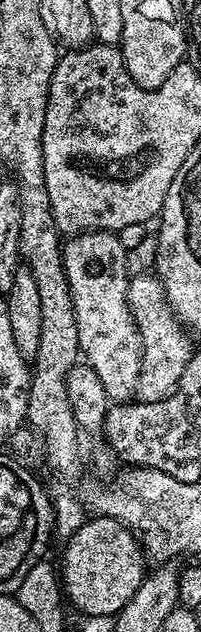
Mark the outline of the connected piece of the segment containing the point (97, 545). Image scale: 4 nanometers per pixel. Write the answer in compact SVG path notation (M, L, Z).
M95 515L83 519L65 544L62 568L60 564L60 588L65 599L86 616L117 616L148 575L148 560L136 537L120 521Z

